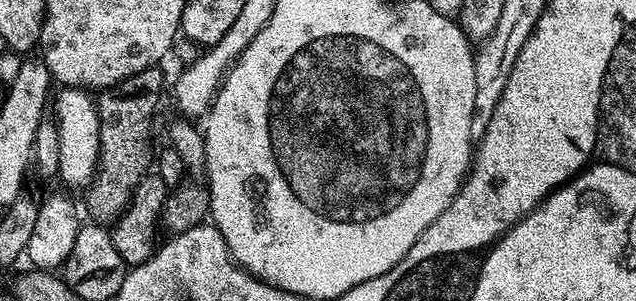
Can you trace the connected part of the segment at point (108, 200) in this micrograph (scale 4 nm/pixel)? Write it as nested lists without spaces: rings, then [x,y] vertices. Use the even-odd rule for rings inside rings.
[[[159,65],[146,68],[117,86],[109,86],[98,98],[100,111],[100,160],[96,173],[86,187],[88,214],[93,223],[112,224],[127,209],[136,189],[148,169],[148,133],[156,112],[156,97],[164,86],[164,74]]]

